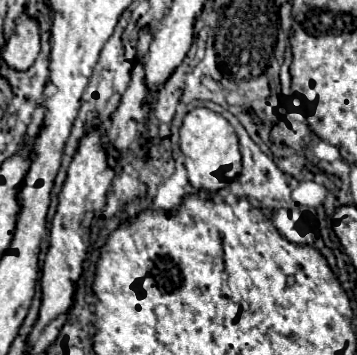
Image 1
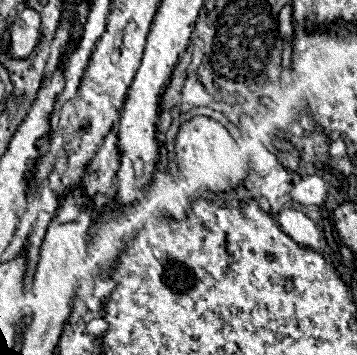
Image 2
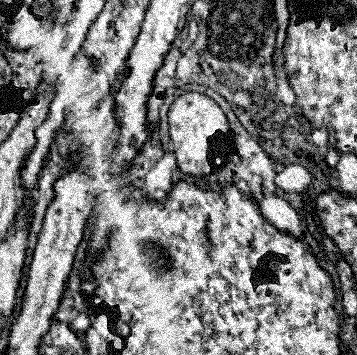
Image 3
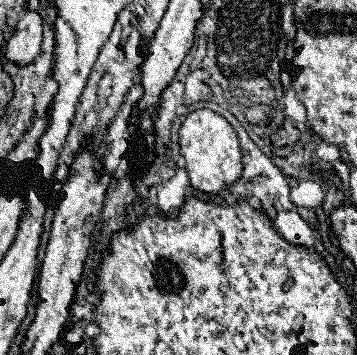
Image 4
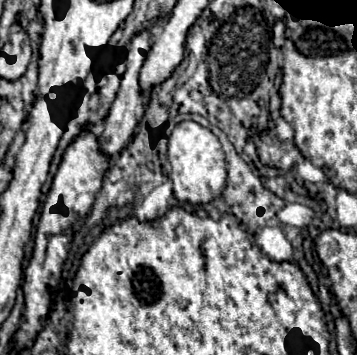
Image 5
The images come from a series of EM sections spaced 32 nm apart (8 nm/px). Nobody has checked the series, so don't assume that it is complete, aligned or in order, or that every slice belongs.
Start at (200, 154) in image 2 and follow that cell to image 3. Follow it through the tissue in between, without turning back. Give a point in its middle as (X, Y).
(201, 134)

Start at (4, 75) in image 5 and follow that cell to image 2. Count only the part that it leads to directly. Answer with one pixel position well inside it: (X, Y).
(24, 36)

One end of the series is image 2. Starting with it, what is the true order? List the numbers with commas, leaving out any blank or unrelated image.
2, 3, 4, 1, 5

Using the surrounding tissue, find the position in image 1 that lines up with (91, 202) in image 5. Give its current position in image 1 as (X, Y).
(106, 192)

